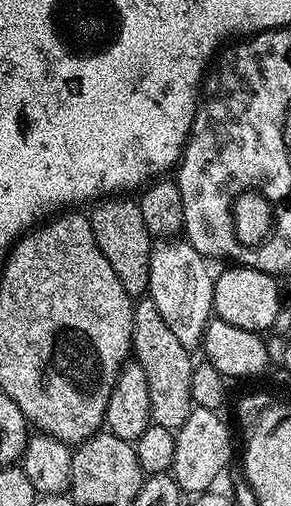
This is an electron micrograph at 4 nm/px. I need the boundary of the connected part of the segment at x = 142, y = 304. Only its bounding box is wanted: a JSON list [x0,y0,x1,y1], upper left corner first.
[132,299,194,431]

